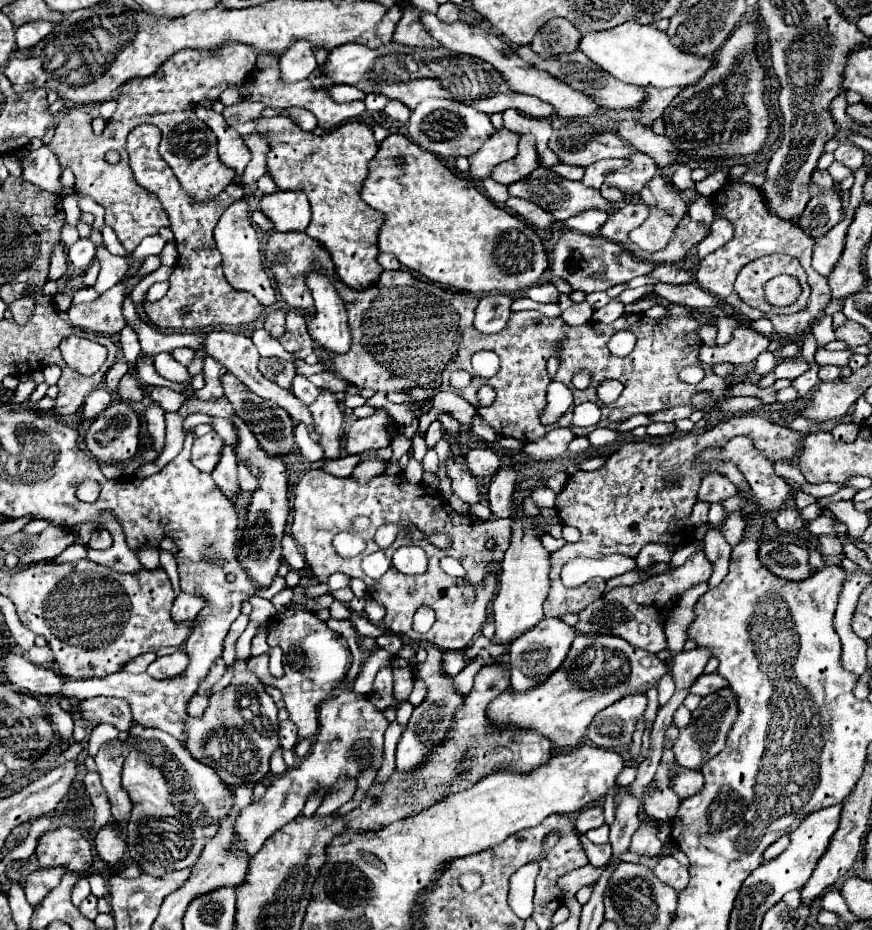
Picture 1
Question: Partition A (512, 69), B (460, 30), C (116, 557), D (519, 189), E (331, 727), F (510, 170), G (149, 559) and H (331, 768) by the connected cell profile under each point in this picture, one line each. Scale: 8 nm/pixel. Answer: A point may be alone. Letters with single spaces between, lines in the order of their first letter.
A B
C
D
E H
F
G

